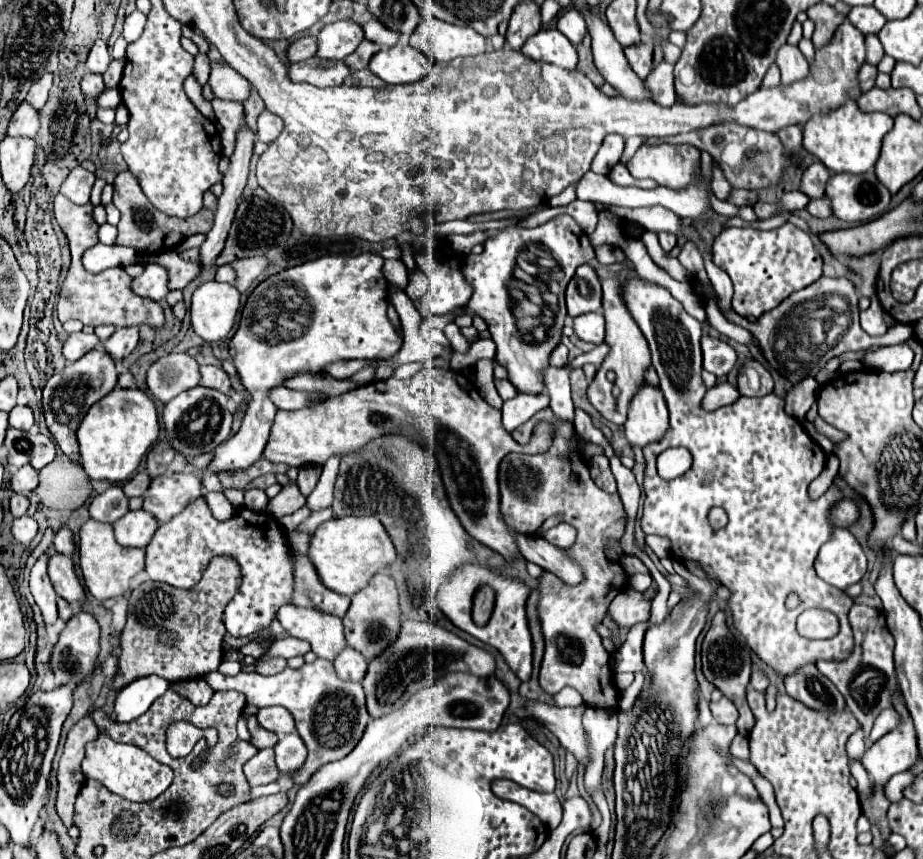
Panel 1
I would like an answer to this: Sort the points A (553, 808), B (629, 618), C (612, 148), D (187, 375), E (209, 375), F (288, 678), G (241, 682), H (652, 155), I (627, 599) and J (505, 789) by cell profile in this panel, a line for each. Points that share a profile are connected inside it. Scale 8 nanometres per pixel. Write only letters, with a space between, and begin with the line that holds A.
A J
B I
C
D
E
F G
H

